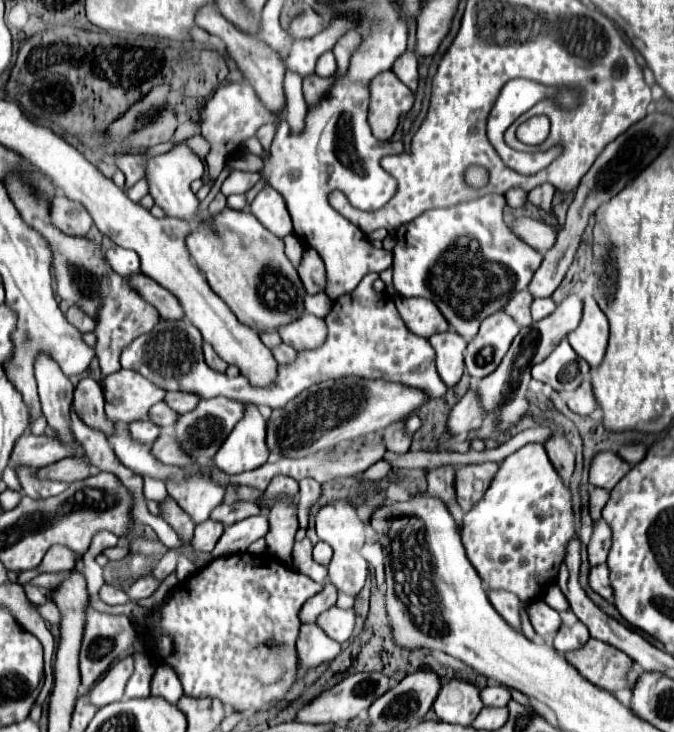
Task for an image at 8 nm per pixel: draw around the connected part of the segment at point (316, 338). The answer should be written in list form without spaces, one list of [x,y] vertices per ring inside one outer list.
[[[304,313],[296,323],[282,327],[278,333],[280,333],[282,341],[286,345],[294,347],[296,351],[310,351],[310,349],[320,347],[326,341],[328,329],[326,329],[324,319]]]

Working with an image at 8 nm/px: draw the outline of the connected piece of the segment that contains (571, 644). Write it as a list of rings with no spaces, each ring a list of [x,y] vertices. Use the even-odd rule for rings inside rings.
[[[576,621],[572,627],[568,625],[560,625],[556,637],[554,637],[554,649],[564,653],[564,651],[572,651],[576,647],[582,647],[584,641],[588,641],[590,633],[586,629],[586,625],[582,625],[580,621]]]

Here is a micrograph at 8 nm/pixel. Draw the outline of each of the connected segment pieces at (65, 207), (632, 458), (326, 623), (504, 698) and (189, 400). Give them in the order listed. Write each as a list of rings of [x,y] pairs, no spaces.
[[[56,195],[50,201],[50,221],[56,229],[72,237],[84,237],[92,227],[90,215],[84,207],[64,195]]]
[[[622,445],[622,447],[618,449],[618,455],[624,457],[626,463],[636,465],[636,463],[640,463],[640,461],[644,459],[644,455],[646,455],[646,445]]]
[[[330,607],[328,611],[320,613],[316,619],[316,625],[334,641],[344,643],[346,639],[352,637],[352,629],[354,629],[354,611],[348,609],[338,609],[338,607]]]
[[[488,685],[480,691],[480,697],[484,705],[492,705],[492,707],[504,707],[512,699],[510,689],[504,685]]]
[[[184,391],[168,393],[168,395],[164,397],[164,403],[166,403],[172,411],[176,411],[178,415],[180,415],[180,413],[186,413],[186,411],[192,411],[192,407],[196,407],[198,401],[200,401],[200,399],[198,399],[196,395],[184,393]]]

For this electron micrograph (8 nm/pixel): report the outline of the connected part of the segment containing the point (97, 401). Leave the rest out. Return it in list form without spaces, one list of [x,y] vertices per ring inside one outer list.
[[[86,377],[74,389],[74,413],[92,429],[102,431],[106,437],[114,435],[114,427],[104,413],[104,393],[100,383]]]

